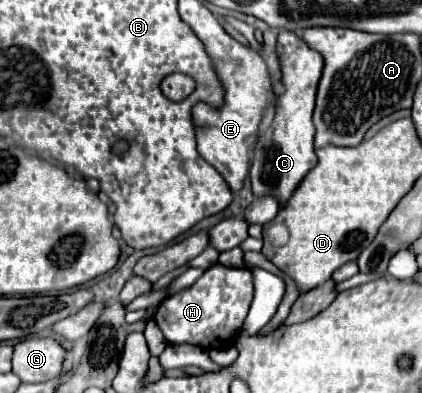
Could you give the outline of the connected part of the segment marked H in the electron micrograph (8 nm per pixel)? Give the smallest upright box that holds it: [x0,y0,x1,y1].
[155,265,253,349]

